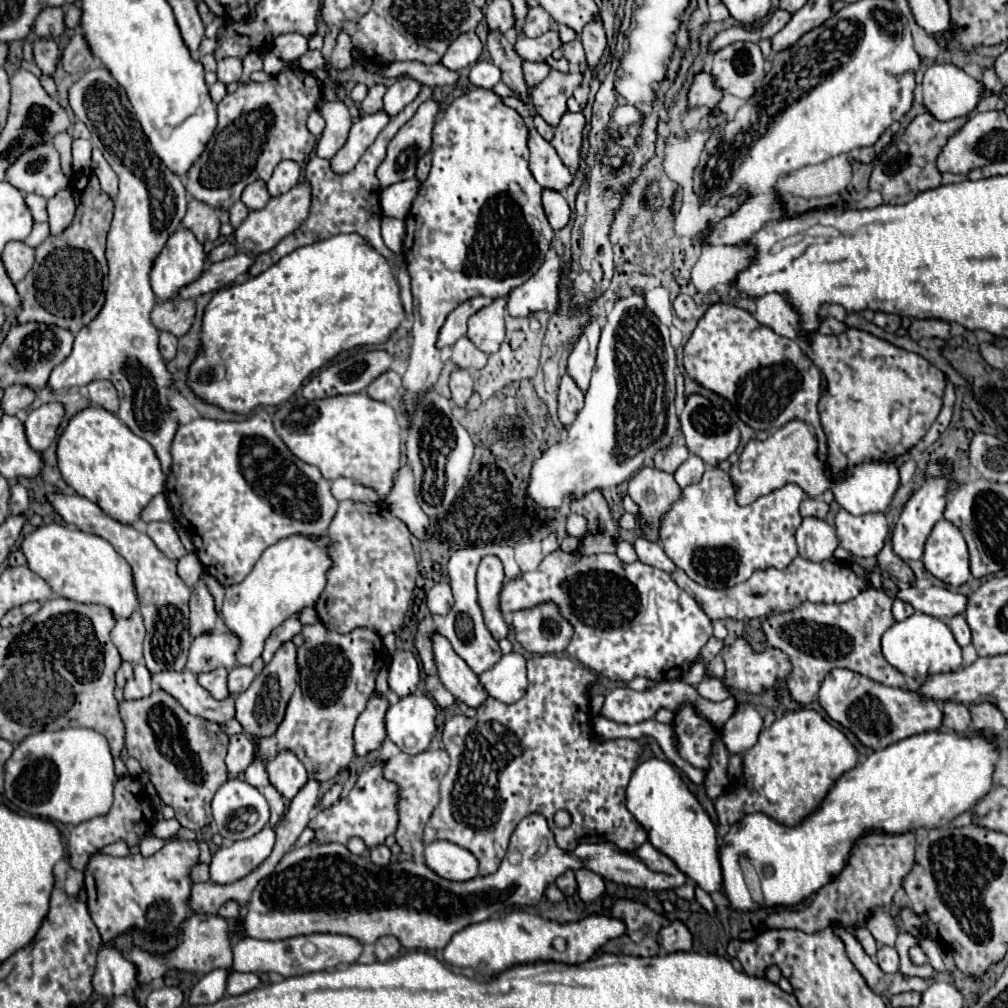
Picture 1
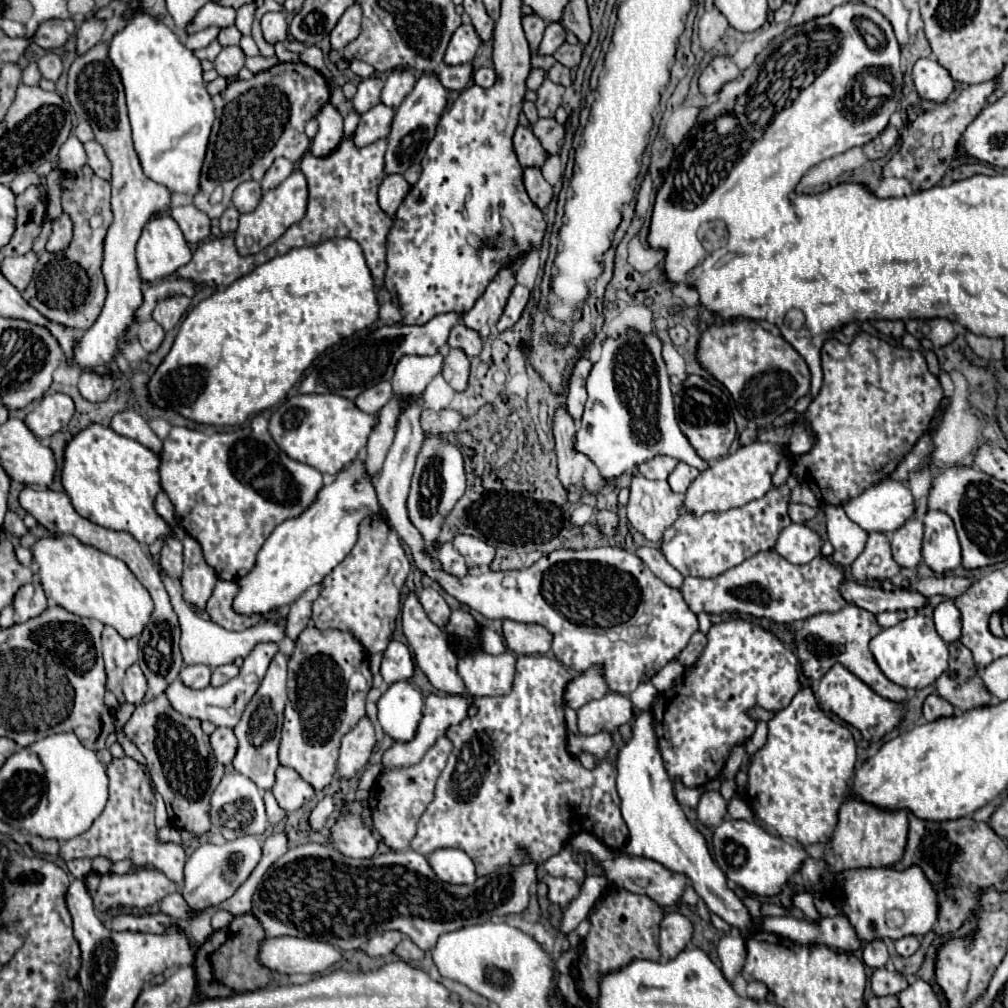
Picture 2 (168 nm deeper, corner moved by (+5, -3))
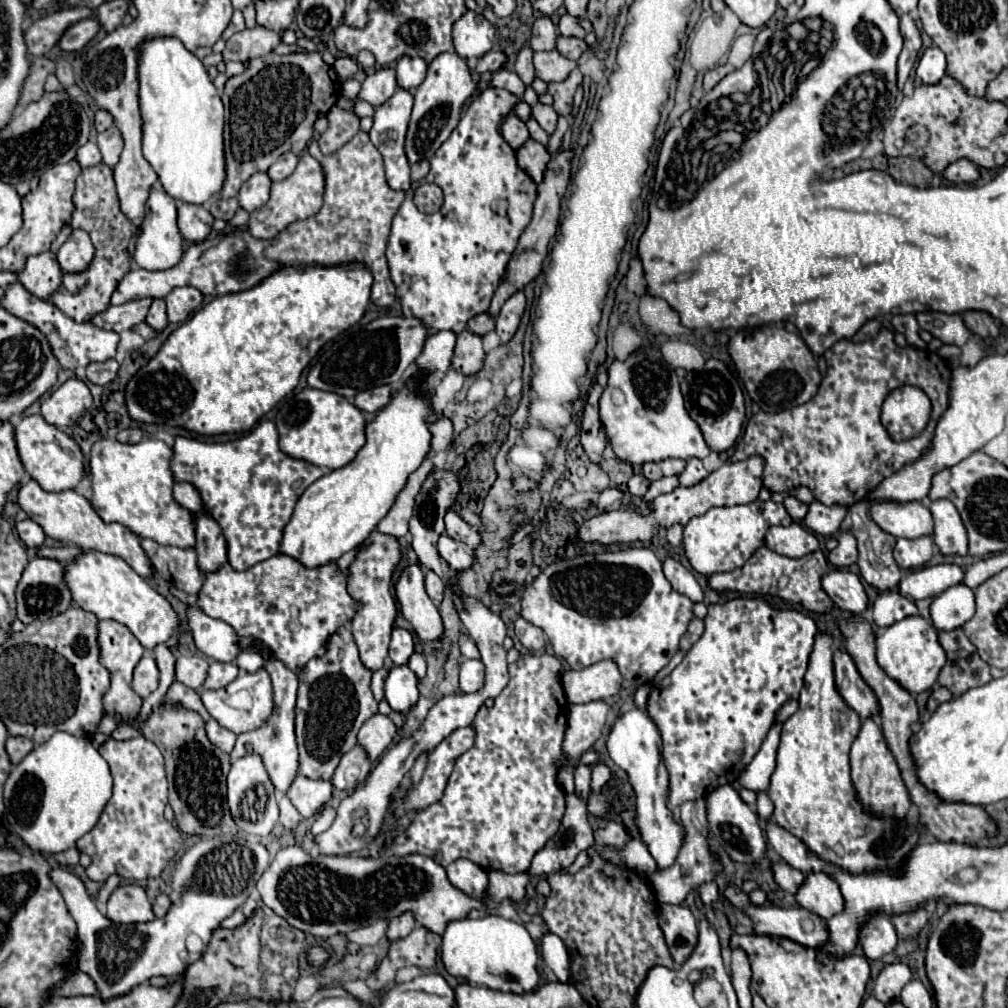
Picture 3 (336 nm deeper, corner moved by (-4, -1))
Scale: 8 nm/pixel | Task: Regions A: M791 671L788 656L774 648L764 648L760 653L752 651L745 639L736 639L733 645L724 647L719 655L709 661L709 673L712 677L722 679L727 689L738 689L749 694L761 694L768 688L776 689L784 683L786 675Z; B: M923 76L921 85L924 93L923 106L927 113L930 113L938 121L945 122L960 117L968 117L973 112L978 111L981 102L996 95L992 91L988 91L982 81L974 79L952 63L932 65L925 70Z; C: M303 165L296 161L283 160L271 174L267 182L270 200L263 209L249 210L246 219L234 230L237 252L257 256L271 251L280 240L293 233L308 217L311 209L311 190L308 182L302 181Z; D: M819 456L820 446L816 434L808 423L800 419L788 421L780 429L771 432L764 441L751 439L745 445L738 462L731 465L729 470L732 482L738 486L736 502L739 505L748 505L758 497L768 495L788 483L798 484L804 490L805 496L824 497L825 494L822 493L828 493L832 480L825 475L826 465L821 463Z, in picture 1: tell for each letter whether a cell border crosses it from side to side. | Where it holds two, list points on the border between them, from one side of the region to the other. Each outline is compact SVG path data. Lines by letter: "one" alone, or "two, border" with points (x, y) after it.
A: two, border (722, 651), (724, 661), (724, 674), (722, 678)
B: one
C: two, border (301, 181), (285, 192), (271, 197)
D: one

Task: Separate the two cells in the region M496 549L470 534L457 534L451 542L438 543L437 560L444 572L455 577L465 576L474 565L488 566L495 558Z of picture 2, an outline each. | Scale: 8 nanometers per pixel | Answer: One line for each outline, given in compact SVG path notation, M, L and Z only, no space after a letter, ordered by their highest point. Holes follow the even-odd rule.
M457 534L451 543L461 556L465 557L468 567L474 565L488 566L495 558L496 549L486 544L484 540L470 534Z
M451 542L438 543L435 557L437 557L443 571L447 572L447 574L462 577L468 573L469 567L465 557L455 550Z

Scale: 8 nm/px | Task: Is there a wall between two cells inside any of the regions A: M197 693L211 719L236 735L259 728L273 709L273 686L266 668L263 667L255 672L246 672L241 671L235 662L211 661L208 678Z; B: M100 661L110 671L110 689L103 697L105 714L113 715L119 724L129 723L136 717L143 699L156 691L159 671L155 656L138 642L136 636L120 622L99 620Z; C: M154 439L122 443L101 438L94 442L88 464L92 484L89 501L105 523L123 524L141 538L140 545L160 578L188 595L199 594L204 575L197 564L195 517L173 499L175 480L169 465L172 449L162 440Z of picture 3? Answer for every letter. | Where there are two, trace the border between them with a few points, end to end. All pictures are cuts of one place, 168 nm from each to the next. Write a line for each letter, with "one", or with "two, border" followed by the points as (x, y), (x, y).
A: two, border (241, 671), (224, 687), (216, 689), (203, 687)
B: two, border (146, 651), (133, 668), (130, 683), (131, 688), (142, 699)
C: two, border (141, 539), (150, 538), (162, 544), (194, 547)

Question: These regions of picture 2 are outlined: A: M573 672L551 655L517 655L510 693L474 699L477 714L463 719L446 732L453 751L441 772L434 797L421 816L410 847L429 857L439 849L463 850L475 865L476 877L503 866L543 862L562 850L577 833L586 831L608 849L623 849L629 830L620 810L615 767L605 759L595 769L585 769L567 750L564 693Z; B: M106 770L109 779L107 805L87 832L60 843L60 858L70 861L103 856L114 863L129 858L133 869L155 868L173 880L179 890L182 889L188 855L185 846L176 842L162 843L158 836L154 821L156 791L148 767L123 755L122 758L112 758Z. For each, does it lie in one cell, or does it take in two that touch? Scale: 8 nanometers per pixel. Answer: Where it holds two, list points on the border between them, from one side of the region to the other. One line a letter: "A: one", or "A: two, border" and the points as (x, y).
A: one
B: one

